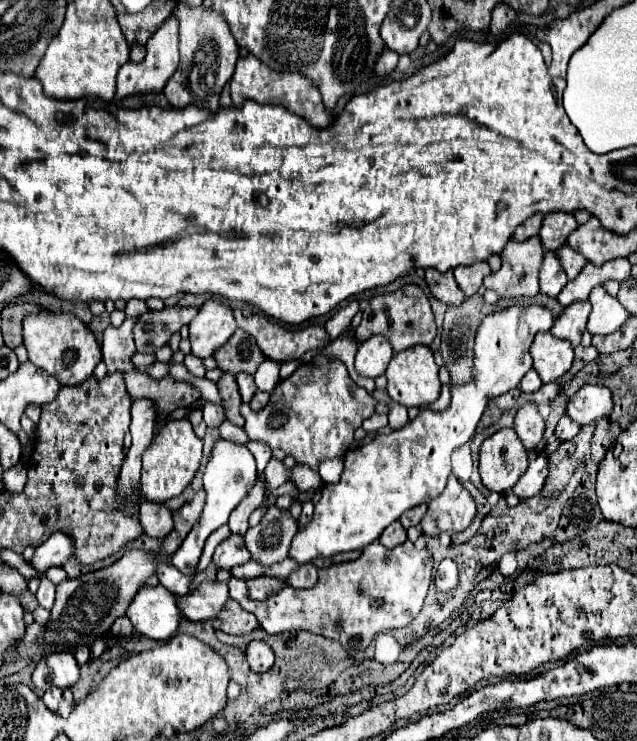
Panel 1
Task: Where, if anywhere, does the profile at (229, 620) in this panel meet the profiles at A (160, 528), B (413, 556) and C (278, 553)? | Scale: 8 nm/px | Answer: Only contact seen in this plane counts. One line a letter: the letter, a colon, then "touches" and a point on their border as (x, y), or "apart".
A: apart
B: touches (246, 610)
C: apart

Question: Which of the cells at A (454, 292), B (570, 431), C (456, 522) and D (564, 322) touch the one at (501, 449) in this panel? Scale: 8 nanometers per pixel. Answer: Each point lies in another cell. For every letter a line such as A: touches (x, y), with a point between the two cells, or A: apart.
A: apart
B: apart
C: apart
D: apart

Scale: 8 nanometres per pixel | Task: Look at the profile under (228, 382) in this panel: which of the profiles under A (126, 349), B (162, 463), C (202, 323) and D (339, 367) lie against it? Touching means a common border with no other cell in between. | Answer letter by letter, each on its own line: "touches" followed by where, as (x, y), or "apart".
A: apart
B: apart
C: apart
D: touches (242, 416)

